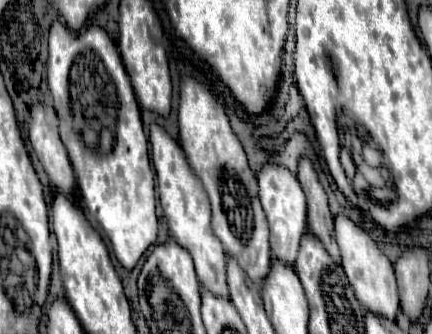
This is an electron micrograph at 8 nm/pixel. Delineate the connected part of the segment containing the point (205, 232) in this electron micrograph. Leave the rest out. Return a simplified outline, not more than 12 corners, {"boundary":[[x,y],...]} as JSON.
{"boundary":[[150,127],[156,191],[200,285],[228,297],[226,255],[180,143]]}

